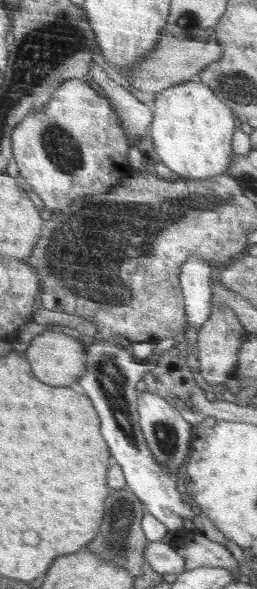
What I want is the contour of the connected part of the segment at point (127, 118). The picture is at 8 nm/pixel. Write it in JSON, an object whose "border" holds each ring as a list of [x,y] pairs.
{"border":[[[96,63],[89,66],[89,75],[92,76],[92,81],[103,92],[106,99],[113,102],[114,109],[121,117],[122,128],[126,128],[137,142],[147,136],[153,120],[151,105],[139,102],[123,86],[109,79],[104,69]]]}

